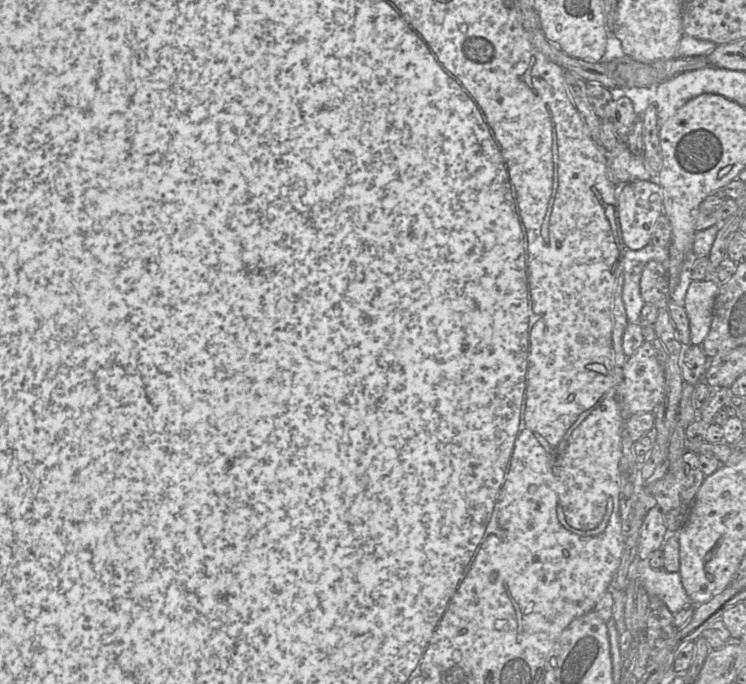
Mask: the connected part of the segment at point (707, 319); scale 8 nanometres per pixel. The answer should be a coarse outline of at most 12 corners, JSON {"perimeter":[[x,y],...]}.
{"perimeter":[[692,281],[684,306],[692,344],[710,330],[719,285]]}

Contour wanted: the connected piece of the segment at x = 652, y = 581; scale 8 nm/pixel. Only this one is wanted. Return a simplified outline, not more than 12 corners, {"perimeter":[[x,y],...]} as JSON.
{"perimeter":[[640,559],[637,573],[647,593],[673,614],[692,603],[679,572],[653,569]]}

